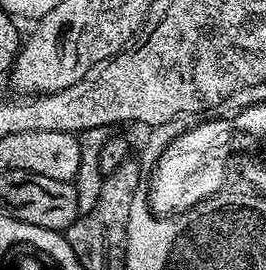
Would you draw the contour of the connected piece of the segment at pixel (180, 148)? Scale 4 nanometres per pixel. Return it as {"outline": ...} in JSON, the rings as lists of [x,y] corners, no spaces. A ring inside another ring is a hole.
{"outline":[[[215,117],[205,121],[181,134],[157,159],[149,177],[149,207],[153,214],[163,217],[168,211],[183,209],[219,185],[227,157],[229,133],[224,119]]]}

